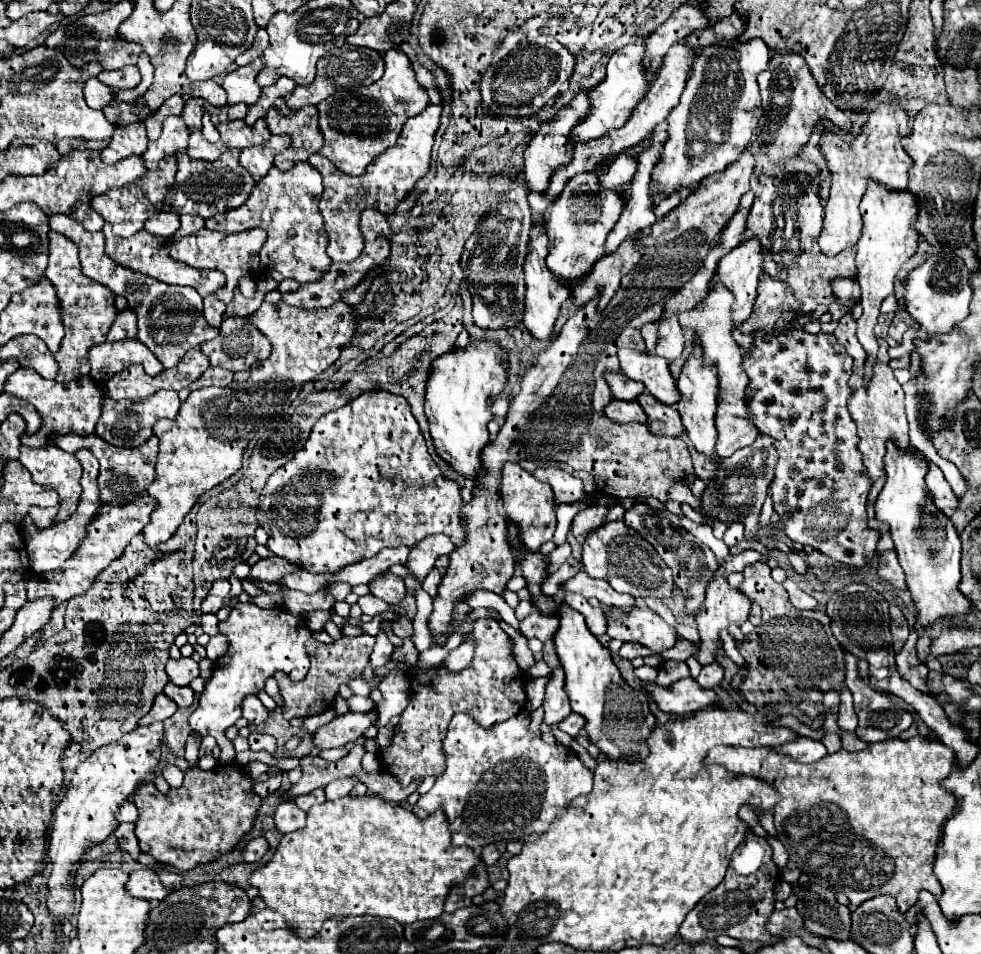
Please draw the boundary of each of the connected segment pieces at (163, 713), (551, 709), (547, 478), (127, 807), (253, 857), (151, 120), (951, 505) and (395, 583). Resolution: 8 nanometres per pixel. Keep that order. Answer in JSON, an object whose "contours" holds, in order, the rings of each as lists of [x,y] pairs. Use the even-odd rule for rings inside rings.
{"contours":[[[[159,694],[159,696],[155,698],[155,704],[153,704],[151,712],[149,712],[147,716],[143,716],[143,718],[139,720],[139,724],[141,724],[141,726],[149,726],[151,722],[157,722],[157,720],[163,722],[163,720],[167,720],[169,716],[173,716],[175,710],[177,710],[177,704],[175,704],[171,698],[167,698],[165,694]]],[[[555,668],[551,672],[551,682],[547,684],[547,694],[545,694],[545,724],[559,724],[561,720],[565,720],[571,714],[571,706],[569,706],[569,698],[565,692],[565,680],[563,680],[563,668]]],[[[537,468],[533,476],[541,482],[551,484],[555,492],[555,504],[571,504],[585,496],[583,482],[561,468]]],[[[125,800],[125,802],[119,806],[119,810],[115,812],[115,819],[119,823],[135,822],[135,820],[137,820],[137,808],[135,808],[135,804],[133,804],[131,800]]],[[[261,836],[261,838],[255,838],[251,840],[247,846],[245,846],[245,852],[243,852],[243,858],[247,862],[259,862],[269,850],[269,842]]],[[[161,108],[157,114],[151,114],[151,116],[145,120],[149,140],[157,140],[157,138],[159,138],[159,134],[161,134],[161,122],[163,122],[165,116],[169,116],[169,112],[167,112],[167,108]]],[[[929,462],[929,474],[927,474],[927,486],[931,488],[931,494],[933,494],[933,502],[937,506],[937,510],[941,512],[953,512],[957,508],[957,498],[953,496],[947,480],[943,478],[943,472],[933,464]]],[[[385,572],[377,578],[373,578],[367,586],[369,586],[373,596],[385,600],[387,604],[399,604],[405,598],[405,592],[407,592],[403,578],[391,574],[391,572]]]]}

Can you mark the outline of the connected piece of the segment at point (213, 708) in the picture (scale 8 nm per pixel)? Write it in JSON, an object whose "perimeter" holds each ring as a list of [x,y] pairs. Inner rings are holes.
{"perimeter":[[[261,610],[253,620],[253,630],[239,630],[239,646],[229,646],[227,654],[215,662],[213,676],[205,682],[205,690],[199,698],[199,708],[189,718],[189,724],[201,736],[213,736],[221,749],[220,760],[227,764],[236,756],[232,742],[226,738],[225,730],[241,718],[241,702],[245,696],[265,690],[265,680],[279,670],[307,670],[305,642],[311,636],[305,618],[293,616],[287,610]]]}

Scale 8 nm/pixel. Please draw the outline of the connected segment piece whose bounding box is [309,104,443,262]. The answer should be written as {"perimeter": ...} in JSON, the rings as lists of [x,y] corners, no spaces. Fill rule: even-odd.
{"perimeter":[[[429,104],[419,116],[413,116],[405,122],[399,140],[395,146],[379,154],[369,166],[363,176],[347,176],[337,170],[325,156],[311,154],[309,164],[317,168],[323,176],[323,196],[319,202],[319,212],[325,220],[325,232],[329,234],[329,248],[327,254],[333,262],[351,262],[363,250],[363,234],[359,228],[361,212],[367,208],[377,208],[385,214],[395,214],[397,206],[415,190],[419,178],[429,172],[431,166],[431,148],[435,142],[435,132],[439,128],[443,106]]]}

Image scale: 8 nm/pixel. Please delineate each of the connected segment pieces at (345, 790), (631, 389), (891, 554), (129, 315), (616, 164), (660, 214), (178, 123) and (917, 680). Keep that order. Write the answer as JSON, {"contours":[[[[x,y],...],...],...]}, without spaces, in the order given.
{"contours":[[[[341,778],[341,780],[335,780],[331,782],[329,786],[325,786],[325,794],[327,794],[327,800],[337,800],[341,796],[347,796],[351,792],[351,788],[355,786],[355,778]]],[[[605,372],[605,380],[611,388],[613,398],[617,400],[635,400],[639,394],[645,392],[645,386],[641,386],[641,382],[625,378],[623,372]]],[[[891,548],[891,550],[887,550],[887,552],[883,552],[883,554],[879,556],[877,574],[879,574],[879,578],[891,582],[895,588],[905,590],[905,574],[901,574],[901,566],[899,566],[899,562],[897,562],[897,552],[895,552],[895,548]]],[[[131,308],[119,312],[117,320],[113,322],[113,326],[107,334],[109,342],[119,342],[123,338],[137,338],[137,316]]],[[[647,140],[639,142],[637,146],[621,152],[607,168],[607,172],[603,172],[599,176],[601,186],[609,188],[609,190],[621,190],[621,194],[625,196],[631,182],[633,182],[633,174],[637,172],[637,154],[641,154],[641,150],[647,148]]],[[[677,192],[677,194],[665,198],[665,200],[654,209],[657,219],[662,219],[665,215],[669,214],[681,200],[683,200],[683,194],[681,194],[681,192]]],[[[179,116],[165,118],[165,122],[162,124],[161,138],[157,142],[149,142],[149,146],[147,146],[145,154],[143,154],[145,166],[149,170],[157,168],[157,164],[159,164],[159,160],[163,156],[177,154],[179,150],[185,150],[189,134],[191,134],[189,128],[185,126],[185,122]]],[[[911,632],[909,638],[907,638],[907,642],[905,642],[905,646],[897,654],[897,672],[901,674],[901,678],[905,678],[907,682],[911,682],[913,688],[917,688],[917,690],[933,696],[933,692],[929,690],[929,686],[925,682],[927,674],[929,674],[929,668],[917,660],[915,642],[917,642],[917,632]]]]}

